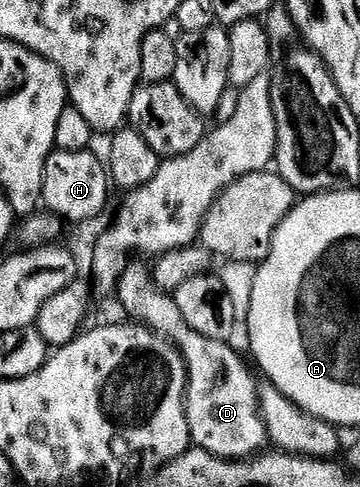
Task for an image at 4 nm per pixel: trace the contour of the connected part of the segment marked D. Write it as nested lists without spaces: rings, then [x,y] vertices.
[[[128,262],[119,282],[117,300],[127,314],[124,316],[171,340],[183,354],[187,363],[185,406],[192,444],[222,459],[249,459],[252,455],[260,454],[268,446],[269,440],[263,419],[259,416],[261,383],[255,380],[256,372],[252,364],[247,364],[231,348],[230,342],[213,341],[191,330],[185,317],[181,317],[181,309],[177,309],[174,298],[156,285],[152,268],[143,263],[146,262]]]

